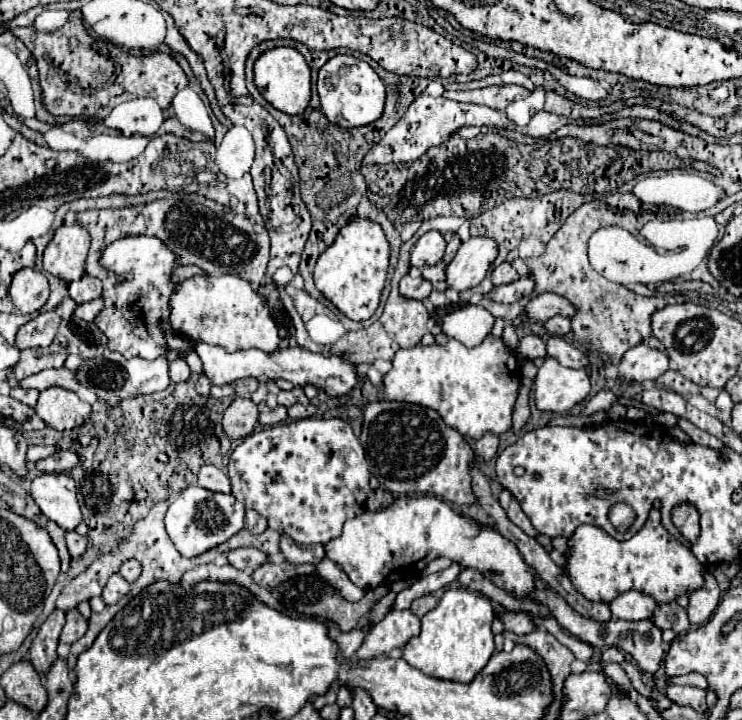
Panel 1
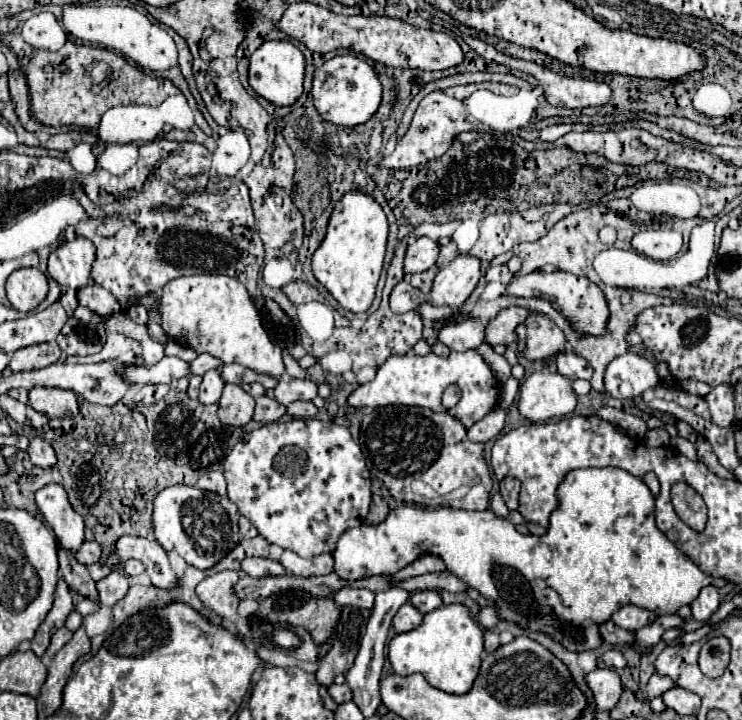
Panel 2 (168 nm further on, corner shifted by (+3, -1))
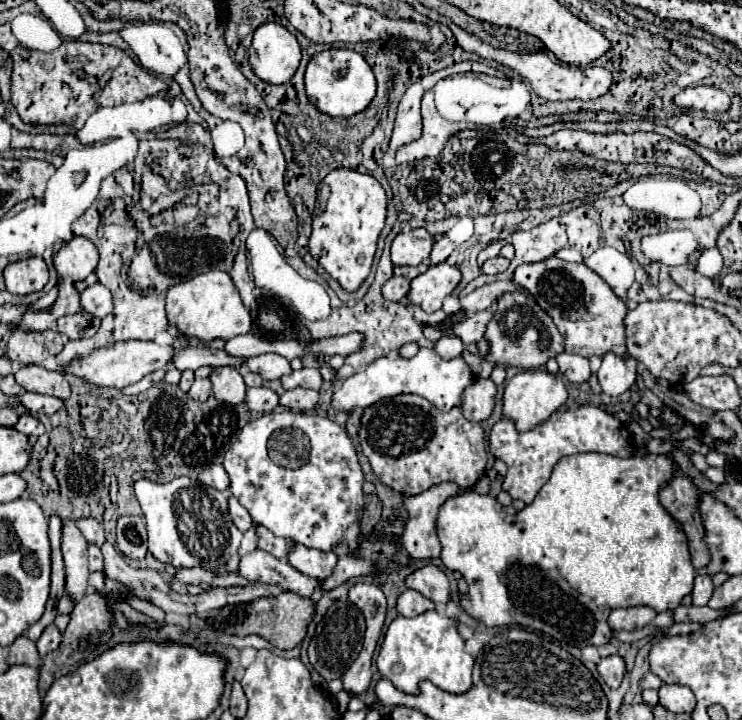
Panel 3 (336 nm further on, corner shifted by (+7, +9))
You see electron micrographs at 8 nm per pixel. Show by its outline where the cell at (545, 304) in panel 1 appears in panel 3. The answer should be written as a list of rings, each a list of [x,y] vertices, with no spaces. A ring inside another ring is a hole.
[[[490,309],[478,311],[472,317],[466,317],[462,323],[458,323],[454,327],[454,335],[460,337],[464,341],[464,345],[476,343],[476,341],[480,341],[484,337],[484,331],[486,331],[486,325],[488,325],[490,319],[492,319],[492,311]]]

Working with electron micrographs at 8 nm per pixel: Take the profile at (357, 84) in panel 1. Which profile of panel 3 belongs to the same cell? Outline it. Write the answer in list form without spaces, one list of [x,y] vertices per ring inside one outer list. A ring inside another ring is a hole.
[[[328,49],[310,59],[306,67],[306,95],[312,105],[332,117],[352,117],[364,111],[376,95],[376,79],[364,57],[350,49]]]

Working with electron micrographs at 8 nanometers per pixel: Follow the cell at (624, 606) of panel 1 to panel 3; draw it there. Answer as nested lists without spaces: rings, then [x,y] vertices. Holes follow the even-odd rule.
[[[620,607],[614,609],[608,617],[608,623],[612,629],[642,629],[648,625],[658,613],[650,607]]]

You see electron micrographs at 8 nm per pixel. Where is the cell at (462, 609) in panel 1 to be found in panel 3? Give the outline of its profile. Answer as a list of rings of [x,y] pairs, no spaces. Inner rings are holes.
[[[430,609],[418,617],[396,617],[386,629],[376,667],[400,691],[412,693],[418,681],[428,679],[444,691],[466,693],[472,685],[474,657],[466,653],[464,639],[458,631],[458,621]]]

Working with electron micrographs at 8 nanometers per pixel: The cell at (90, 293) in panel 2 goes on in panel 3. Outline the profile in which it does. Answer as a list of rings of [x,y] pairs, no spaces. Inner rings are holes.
[[[100,283],[86,287],[82,293],[82,309],[94,317],[100,317],[100,319],[106,317],[112,311],[110,291]]]

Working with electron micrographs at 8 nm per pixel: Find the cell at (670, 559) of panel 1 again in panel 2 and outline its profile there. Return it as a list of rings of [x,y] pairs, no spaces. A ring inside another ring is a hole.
[[[618,467],[572,469],[558,485],[558,507],[550,515],[546,535],[524,535],[510,519],[496,517],[490,509],[426,509],[416,505],[400,505],[380,525],[360,525],[340,535],[332,553],[336,573],[342,579],[362,579],[370,575],[394,575],[424,553],[442,557],[446,569],[464,579],[482,597],[494,603],[502,621],[514,621],[522,629],[538,631],[566,647],[568,651],[592,651],[602,643],[600,623],[606,623],[614,611],[632,603],[656,615],[674,615],[680,607],[690,605],[702,587],[724,587],[726,579],[702,573],[692,559],[656,527],[654,495],[640,477]]]

